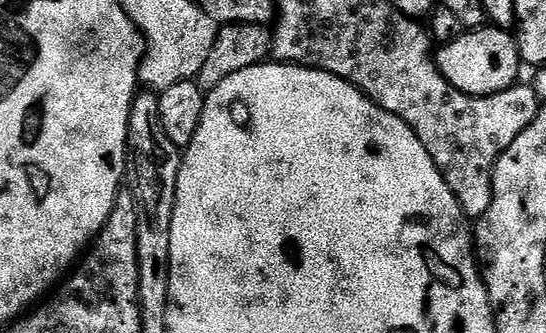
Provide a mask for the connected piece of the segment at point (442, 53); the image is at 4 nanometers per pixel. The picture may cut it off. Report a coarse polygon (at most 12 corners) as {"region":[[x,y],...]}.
{"region":[[503,28],[466,30],[436,49],[437,69],[468,96],[506,92],[523,69]]}

